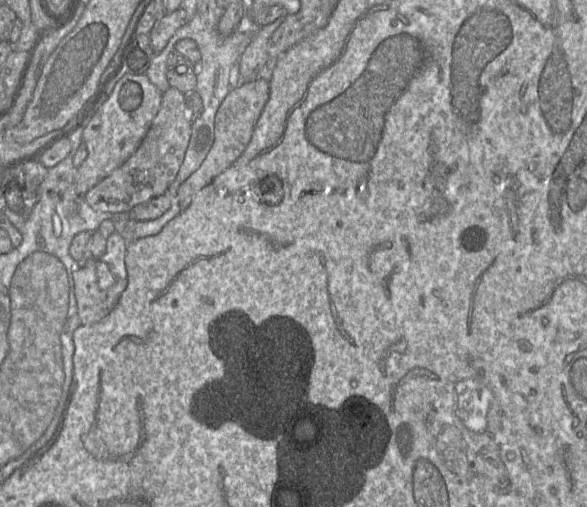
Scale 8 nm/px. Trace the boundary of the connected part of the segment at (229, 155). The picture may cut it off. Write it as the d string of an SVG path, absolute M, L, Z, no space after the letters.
M267 76L259 77L247 83L240 83L231 88L215 115L215 137L211 149L201 166L178 189L177 198L182 211L190 205L198 191L210 184L242 155L252 138L255 124L268 101L269 90L270 84Z

